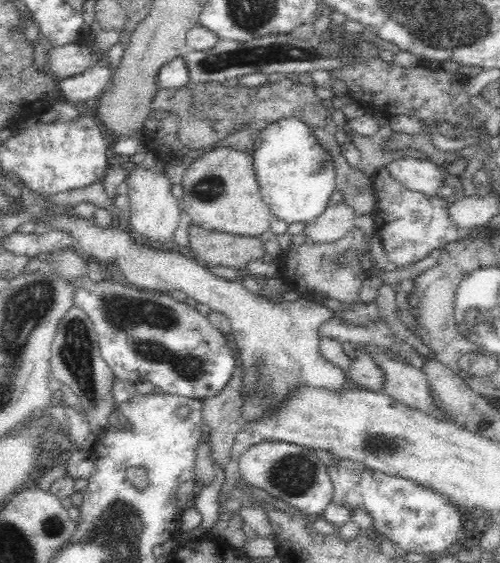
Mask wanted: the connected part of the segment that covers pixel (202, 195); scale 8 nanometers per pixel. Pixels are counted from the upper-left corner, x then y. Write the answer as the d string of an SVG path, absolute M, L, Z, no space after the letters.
M218 148L202 154L188 166L182 188L182 208L190 214L192 224L198 224L212 232L258 240L262 234L266 234L266 230L270 230L274 214L262 198L252 154L244 154L232 148Z

